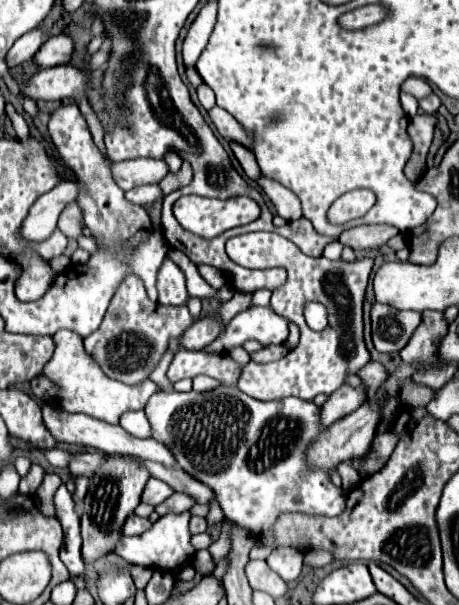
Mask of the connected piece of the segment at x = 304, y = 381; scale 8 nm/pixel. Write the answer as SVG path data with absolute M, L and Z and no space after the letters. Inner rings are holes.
M250 232L234 236L226 242L226 252L236 264L244 268L260 268L260 266L286 268L288 278L280 288L272 292L270 308L276 314L296 322L300 328L300 344L294 350L290 350L288 356L270 364L248 362L244 366L242 376L236 384L244 394L256 400L276 400L276 398L296 396L312 401L319 394L333 393L336 388L340 388L340 384L344 384L344 376L348 372L356 374L370 360L370 354L362 338L362 300L372 270L372 258L362 258L354 262L328 260L324 256L310 258L302 254L294 242L274 232ZM308 298L316 298L328 308L330 324L322 332L310 330L308 324L304 322L302 308L308 302Z

